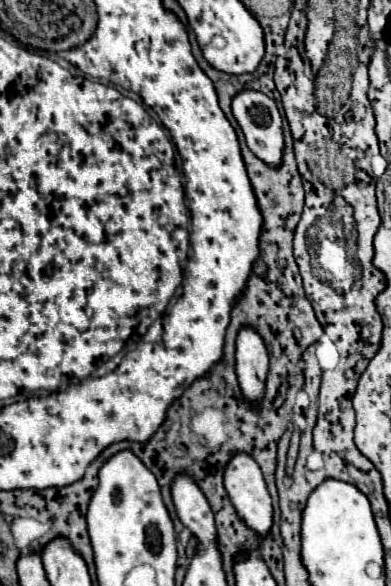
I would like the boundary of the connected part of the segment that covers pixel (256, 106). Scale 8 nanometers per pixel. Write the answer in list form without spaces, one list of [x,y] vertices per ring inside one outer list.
[[[244,88],[232,98],[232,114],[234,114],[236,122],[240,124],[244,136],[246,136],[248,148],[266,164],[278,166],[282,160],[284,136],[282,136],[282,118],[280,118],[280,112],[278,112],[274,100],[268,98],[266,94],[258,92],[258,90]]]

